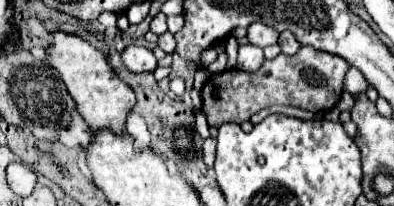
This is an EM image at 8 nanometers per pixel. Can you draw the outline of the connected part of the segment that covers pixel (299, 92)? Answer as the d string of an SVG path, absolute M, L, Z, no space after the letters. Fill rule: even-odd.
M302 47L296 55L280 53L276 59L264 61L262 67L254 73L236 69L212 75L212 79L202 89L208 125L212 127L220 127L220 123L240 125L244 121L250 121L250 117L260 109L266 109L270 105L294 105L300 109L308 109L312 113L330 111L342 95L342 81L348 67L350 65L342 57L328 55L312 47Z

